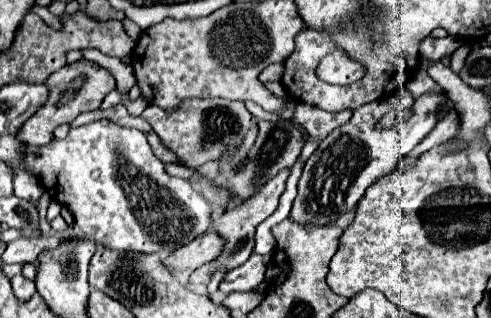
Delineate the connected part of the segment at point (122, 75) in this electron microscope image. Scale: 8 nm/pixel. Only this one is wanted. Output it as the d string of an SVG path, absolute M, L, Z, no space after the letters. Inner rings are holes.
M83 50L83 58L99 64L99 66L103 66L103 68L107 68L107 70L115 76L117 88L119 88L121 92L129 92L131 86L137 82L131 64L125 66L125 64L121 64L121 60L111 58L111 56L107 56L107 54L103 54L103 52L97 52L97 50Z

